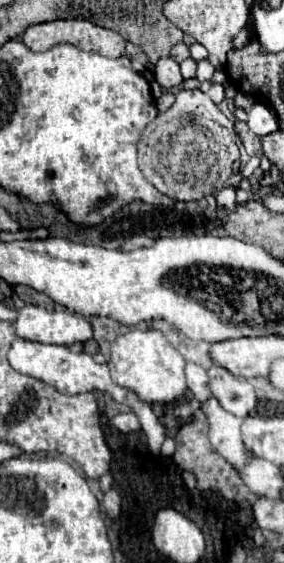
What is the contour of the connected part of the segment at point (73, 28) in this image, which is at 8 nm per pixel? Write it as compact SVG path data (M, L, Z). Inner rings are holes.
M57 19L31 25L23 33L23 43L31 51L47 51L59 43L71 43L83 51L97 51L113 59L125 55L125 39L117 31L97 27L87 19Z

